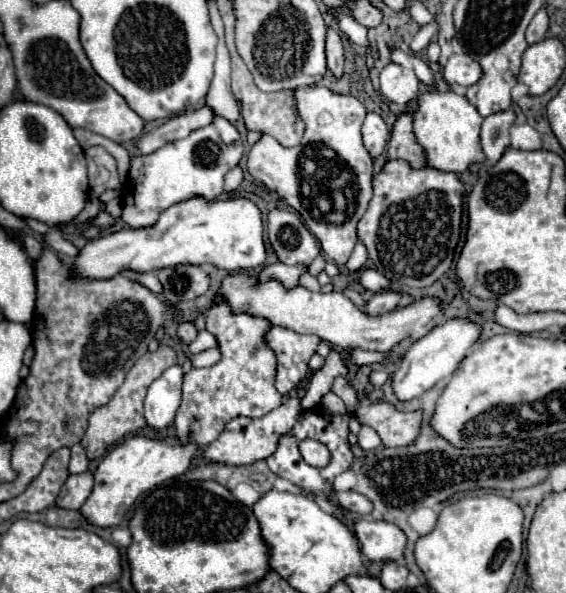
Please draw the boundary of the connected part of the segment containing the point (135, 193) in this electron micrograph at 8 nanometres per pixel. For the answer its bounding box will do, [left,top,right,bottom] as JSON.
[122,117,244,229]

